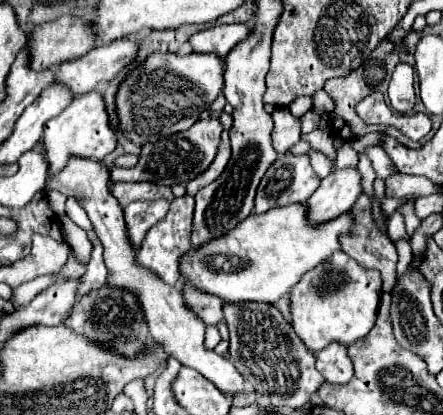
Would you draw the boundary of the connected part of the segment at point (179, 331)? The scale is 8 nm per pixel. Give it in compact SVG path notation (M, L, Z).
M81 158L69 160L65 170L61 170L57 176L47 180L47 186L63 192L65 196L77 198L81 202L81 206L87 210L93 230L97 232L97 236L105 248L105 264L109 270L109 284L127 288L139 296L139 302L143 304L143 312L145 312L145 318L147 318L147 324L151 330L151 338L155 340L155 344L159 344L171 358L177 358L183 366L195 368L209 382L213 382L223 394L233 398L235 394L245 392L245 380L239 374L239 370L231 364L231 360L205 348L205 324L199 316L195 316L187 308L183 294L177 288L161 282L149 270L139 268L135 264L135 250L131 248L129 238L127 238L123 208L107 192L109 170L101 162L95 162L95 160L81 160Z

